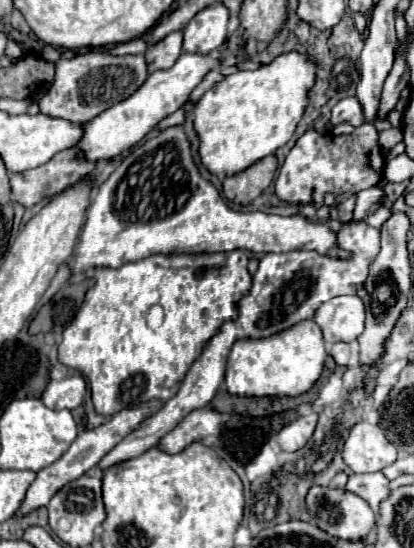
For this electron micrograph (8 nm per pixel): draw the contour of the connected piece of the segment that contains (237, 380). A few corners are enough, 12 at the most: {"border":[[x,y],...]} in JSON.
{"border":[[314,320],[238,340],[226,390],[244,398],[304,394],[326,350]]}

